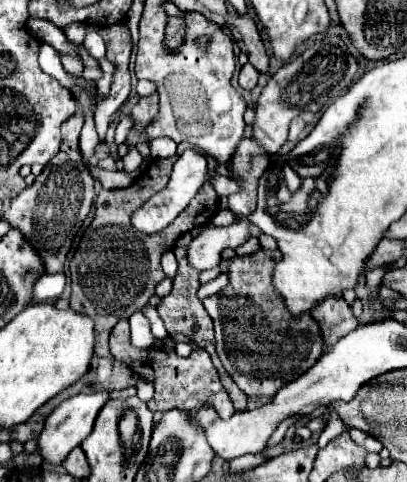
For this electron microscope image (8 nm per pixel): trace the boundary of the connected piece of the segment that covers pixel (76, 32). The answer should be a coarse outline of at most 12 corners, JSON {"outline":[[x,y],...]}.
{"outline":[[83,23],[65,27],[65,37],[75,45],[81,45],[87,27]]}

